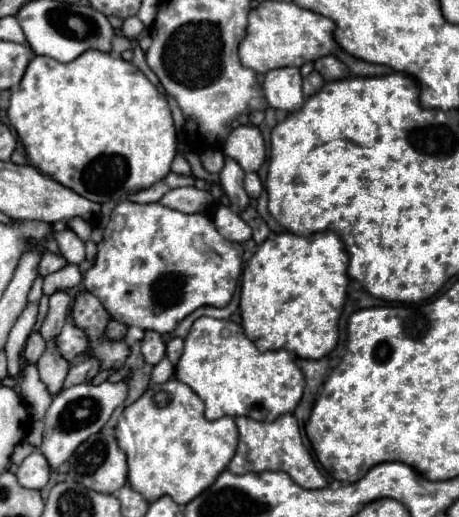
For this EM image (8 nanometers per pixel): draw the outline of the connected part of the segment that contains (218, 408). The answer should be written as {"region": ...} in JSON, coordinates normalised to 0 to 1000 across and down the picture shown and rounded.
{"region":[[[436,613],[423,621],[410,652],[401,656],[401,683],[383,706],[383,729],[405,741],[449,783],[449,810],[471,814],[488,803],[497,807],[545,807],[558,814],[597,814],[619,799],[636,799],[658,772],[662,760],[662,725],[645,710],[636,687],[619,675],[566,683],[549,660],[532,648],[527,632],[497,617],[462,617]]]}

